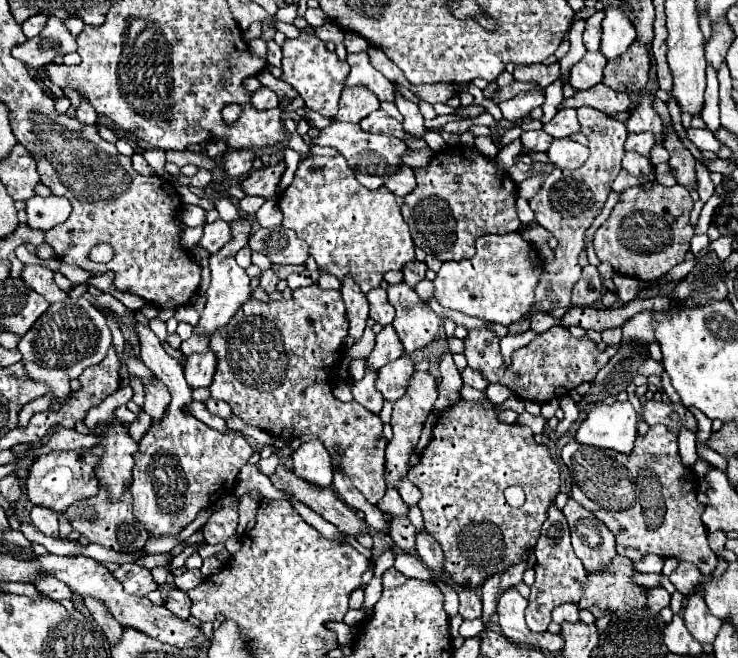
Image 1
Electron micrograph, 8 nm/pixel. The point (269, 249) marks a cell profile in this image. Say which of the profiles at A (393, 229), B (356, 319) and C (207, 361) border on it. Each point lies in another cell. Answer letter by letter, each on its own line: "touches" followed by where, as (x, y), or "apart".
A: touches (297, 236)
B: apart
C: apart

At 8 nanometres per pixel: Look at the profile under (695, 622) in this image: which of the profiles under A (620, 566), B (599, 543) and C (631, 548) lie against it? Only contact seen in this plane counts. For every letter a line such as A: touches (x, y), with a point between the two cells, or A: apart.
A: apart
B: apart
C: apart

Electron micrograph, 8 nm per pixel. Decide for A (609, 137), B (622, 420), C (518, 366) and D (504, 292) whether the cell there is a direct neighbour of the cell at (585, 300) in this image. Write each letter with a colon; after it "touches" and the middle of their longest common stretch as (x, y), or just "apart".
A: touches (573, 287)
B: apart
C: apart
D: apart

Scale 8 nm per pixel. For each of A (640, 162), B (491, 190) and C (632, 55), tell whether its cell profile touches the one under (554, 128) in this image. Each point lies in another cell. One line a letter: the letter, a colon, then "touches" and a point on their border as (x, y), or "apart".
A: apart
B: apart
C: apart

